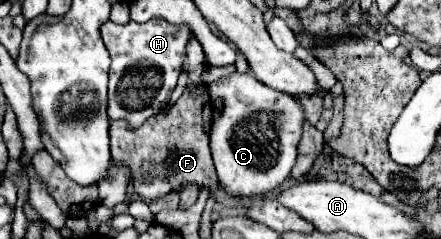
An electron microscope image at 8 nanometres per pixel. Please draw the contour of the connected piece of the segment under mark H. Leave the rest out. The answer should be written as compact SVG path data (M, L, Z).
M151 18L143 24L131 20L125 26L107 20L107 24L101 26L103 42L111 54L107 116L123 120L131 130L137 130L147 118L161 112L177 86L185 44L191 34L187 26L173 26L163 18Z

